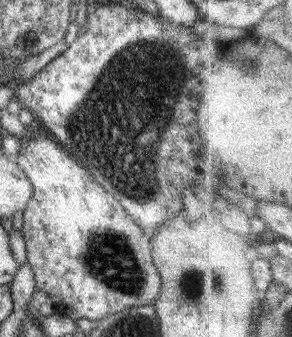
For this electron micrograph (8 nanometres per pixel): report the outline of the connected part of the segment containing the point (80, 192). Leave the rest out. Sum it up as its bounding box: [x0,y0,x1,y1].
[16,131,162,321]

